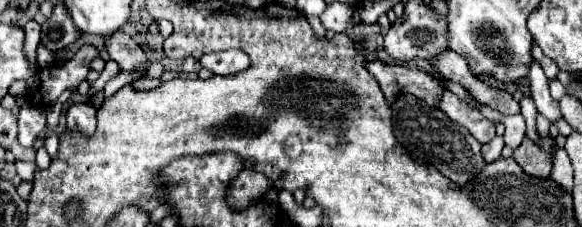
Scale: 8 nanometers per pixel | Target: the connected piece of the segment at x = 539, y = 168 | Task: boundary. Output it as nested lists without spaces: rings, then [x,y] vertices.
[[[524,138],[522,146],[518,146],[514,150],[514,156],[512,158],[530,176],[536,176],[536,178],[548,178],[550,176],[552,158],[548,154],[544,154],[544,150],[540,150],[536,144],[532,144],[528,138]]]

